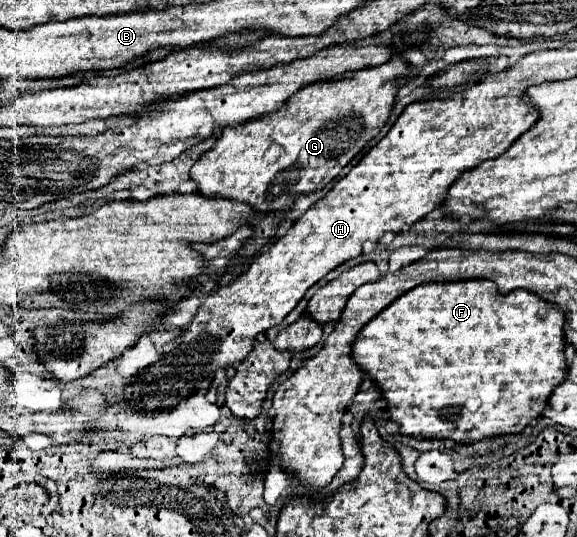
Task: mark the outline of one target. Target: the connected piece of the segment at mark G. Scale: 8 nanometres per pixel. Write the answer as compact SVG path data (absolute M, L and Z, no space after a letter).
M392 57L380 67L368 67L362 71L354 71L348 77L308 85L294 93L290 99L286 99L280 111L244 121L236 127L226 127L216 139L214 147L192 165L190 177L198 185L198 193L204 197L244 201L254 211L262 213L292 211L298 193L308 195L324 189L342 171L342 167L352 161L380 133L394 105L398 77L408 77L408 63L400 57Z

